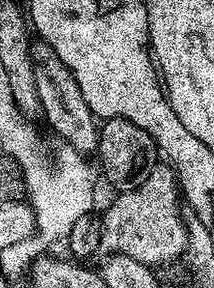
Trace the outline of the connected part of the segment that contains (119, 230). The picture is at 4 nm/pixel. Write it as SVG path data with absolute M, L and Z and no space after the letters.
M164 163L154 165L151 175L126 193L117 193L105 209L101 222L101 243L110 254L131 256L150 267L165 265L185 252L187 235L179 186L173 170Z

